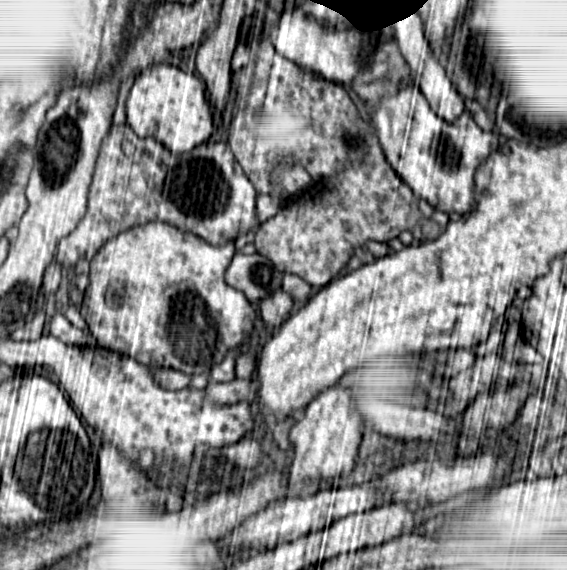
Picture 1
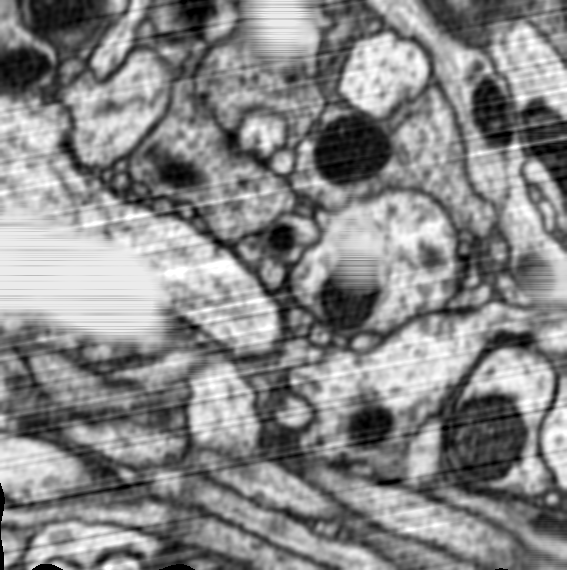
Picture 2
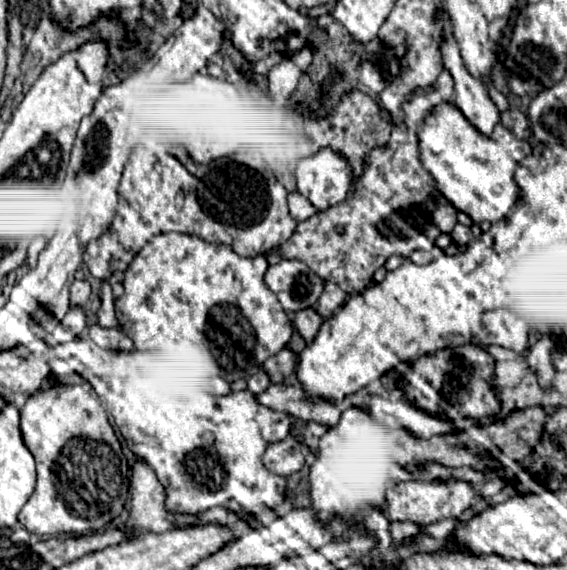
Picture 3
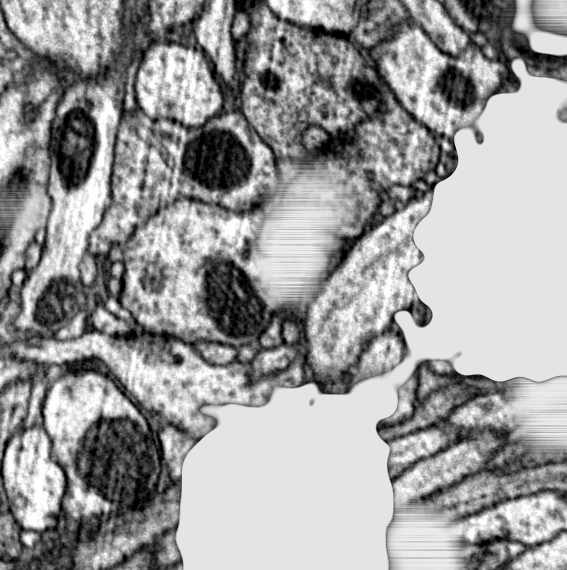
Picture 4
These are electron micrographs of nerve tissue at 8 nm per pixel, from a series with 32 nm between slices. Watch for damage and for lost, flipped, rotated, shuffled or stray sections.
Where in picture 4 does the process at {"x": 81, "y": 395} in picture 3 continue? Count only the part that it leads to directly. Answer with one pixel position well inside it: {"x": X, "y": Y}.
{"x": 98, "y": 438}

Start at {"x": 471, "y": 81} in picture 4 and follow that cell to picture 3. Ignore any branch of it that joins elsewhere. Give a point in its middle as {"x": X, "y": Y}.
{"x": 477, "y": 173}

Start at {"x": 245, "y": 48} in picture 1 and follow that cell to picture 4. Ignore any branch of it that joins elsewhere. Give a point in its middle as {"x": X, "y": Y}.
{"x": 241, "y": 23}

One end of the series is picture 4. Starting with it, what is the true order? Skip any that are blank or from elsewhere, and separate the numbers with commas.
4, 1, 2, 3

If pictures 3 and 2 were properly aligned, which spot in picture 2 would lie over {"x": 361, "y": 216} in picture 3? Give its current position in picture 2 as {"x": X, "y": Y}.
{"x": 222, "y": 168}

